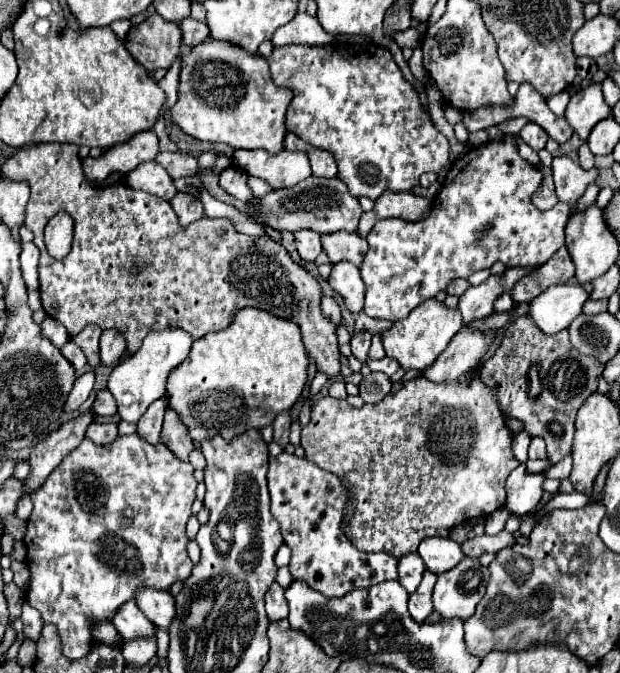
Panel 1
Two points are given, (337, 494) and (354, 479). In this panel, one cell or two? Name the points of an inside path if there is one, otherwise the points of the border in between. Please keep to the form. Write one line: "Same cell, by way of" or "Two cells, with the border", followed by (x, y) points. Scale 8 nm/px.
Two cells, with the border (313, 463), (322, 467), (325, 471), (330, 471), (337, 475), (342, 484), (348, 487), (351, 494), (351, 504), (343, 517), (342, 528), (345, 533)

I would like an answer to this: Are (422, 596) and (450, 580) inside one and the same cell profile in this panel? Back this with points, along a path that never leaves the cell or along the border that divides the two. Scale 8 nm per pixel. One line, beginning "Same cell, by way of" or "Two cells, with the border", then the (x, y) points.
Two cells, with the border (433, 611), (431, 597), (437, 580), (436, 574)

